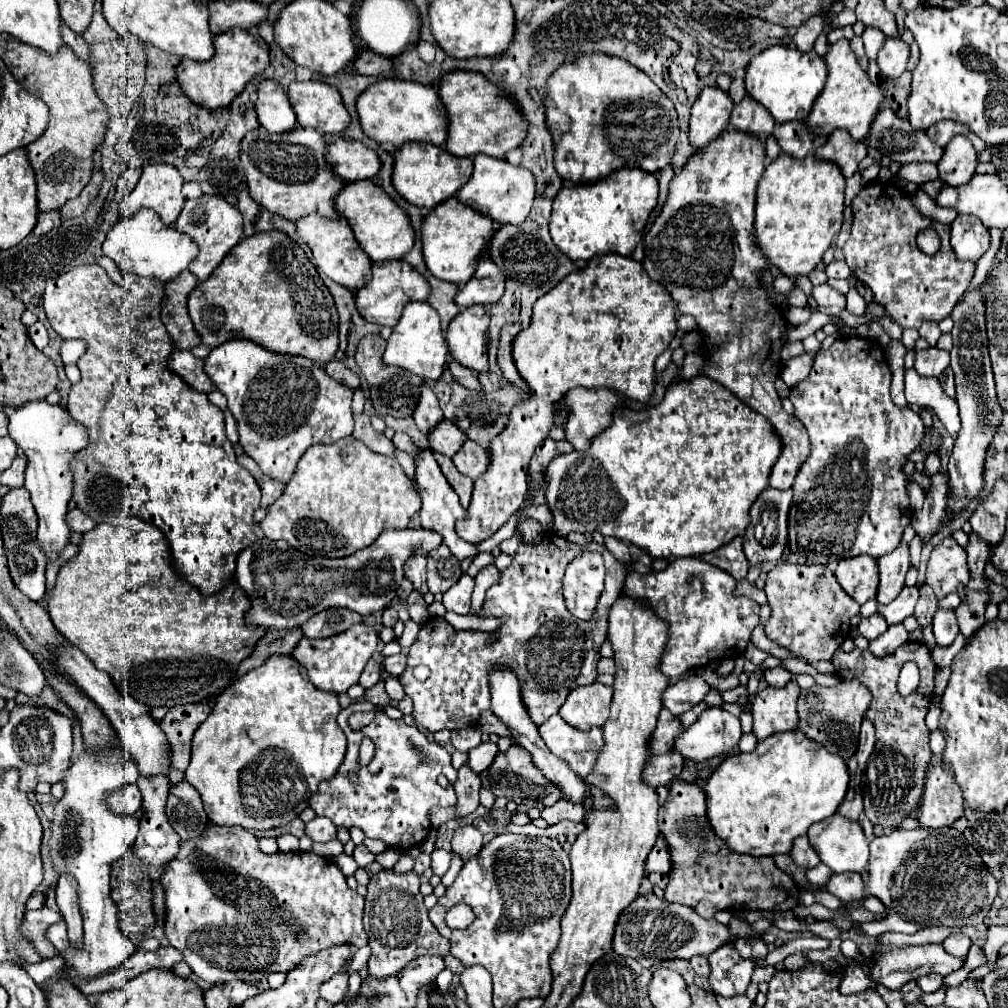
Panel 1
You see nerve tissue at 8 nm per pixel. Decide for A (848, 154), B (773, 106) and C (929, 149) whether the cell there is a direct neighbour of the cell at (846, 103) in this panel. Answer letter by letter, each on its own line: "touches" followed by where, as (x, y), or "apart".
A: touches (849, 135)
B: touches (821, 89)
C: touches (872, 122)

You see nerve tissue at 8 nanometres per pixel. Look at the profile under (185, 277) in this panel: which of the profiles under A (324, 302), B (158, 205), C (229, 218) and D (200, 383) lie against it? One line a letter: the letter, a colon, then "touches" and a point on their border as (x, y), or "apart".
A: touches (189, 314)
B: apart
C: touches (193, 275)
D: touches (182, 349)

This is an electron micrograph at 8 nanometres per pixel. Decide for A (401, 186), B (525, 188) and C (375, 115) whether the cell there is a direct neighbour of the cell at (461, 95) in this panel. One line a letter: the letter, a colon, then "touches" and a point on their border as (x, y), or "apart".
A: touches (456, 154)
B: touches (489, 156)
C: touches (445, 112)

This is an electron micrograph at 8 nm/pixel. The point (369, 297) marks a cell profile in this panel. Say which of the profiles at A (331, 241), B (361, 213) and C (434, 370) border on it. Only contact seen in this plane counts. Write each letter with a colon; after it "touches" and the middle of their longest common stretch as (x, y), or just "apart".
A: touches (368, 280)
B: touches (386, 260)
C: touches (404, 306)

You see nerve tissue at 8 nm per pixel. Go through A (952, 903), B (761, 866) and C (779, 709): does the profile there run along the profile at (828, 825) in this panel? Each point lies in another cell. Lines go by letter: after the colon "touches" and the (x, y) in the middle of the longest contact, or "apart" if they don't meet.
A: touches (868, 857)
B: apart
C: apart

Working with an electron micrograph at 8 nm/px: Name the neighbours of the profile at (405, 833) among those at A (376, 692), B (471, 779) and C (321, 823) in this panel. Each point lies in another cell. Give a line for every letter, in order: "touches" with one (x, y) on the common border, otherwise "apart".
A: touches (370, 702)
B: touches (454, 788)
C: touches (328, 818)

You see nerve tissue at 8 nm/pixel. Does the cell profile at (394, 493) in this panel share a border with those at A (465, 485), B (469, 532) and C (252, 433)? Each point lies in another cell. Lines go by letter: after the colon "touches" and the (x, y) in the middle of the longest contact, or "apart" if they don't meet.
A: apart
B: apart
C: touches (312, 446)

